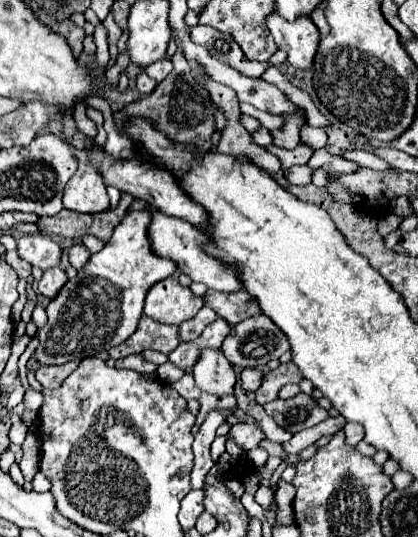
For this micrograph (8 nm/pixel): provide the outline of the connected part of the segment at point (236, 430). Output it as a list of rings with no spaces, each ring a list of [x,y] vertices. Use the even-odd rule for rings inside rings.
[[[236,423],[230,429],[230,435],[234,437],[234,441],[238,443],[238,447],[242,447],[244,451],[256,449],[262,441],[264,441],[264,433],[258,425],[254,423]]]

